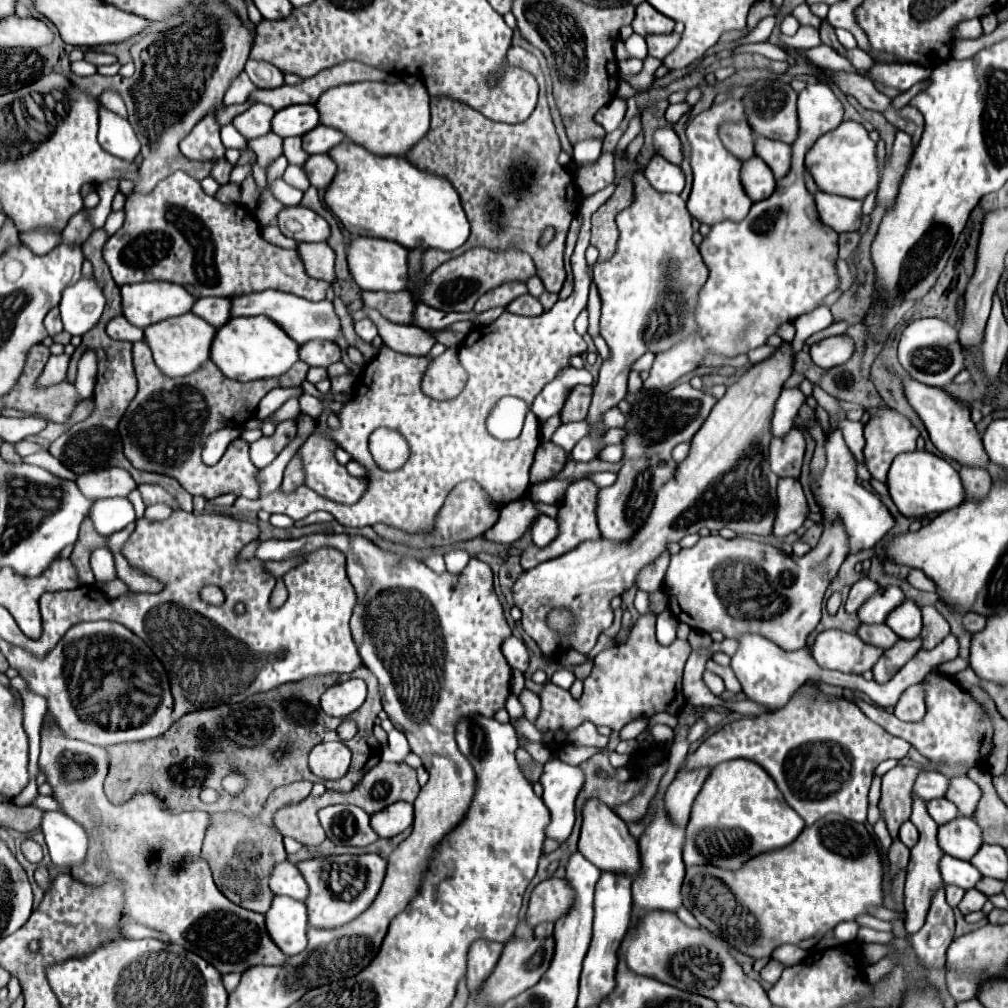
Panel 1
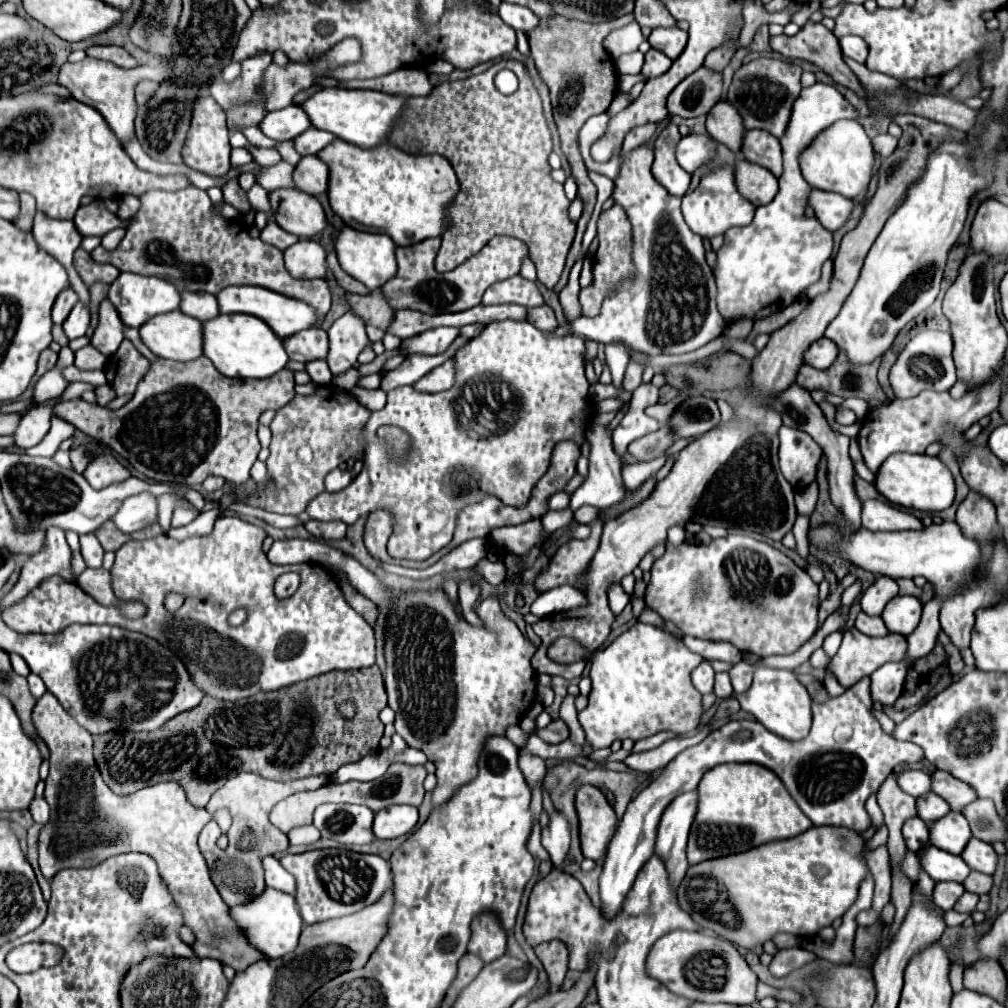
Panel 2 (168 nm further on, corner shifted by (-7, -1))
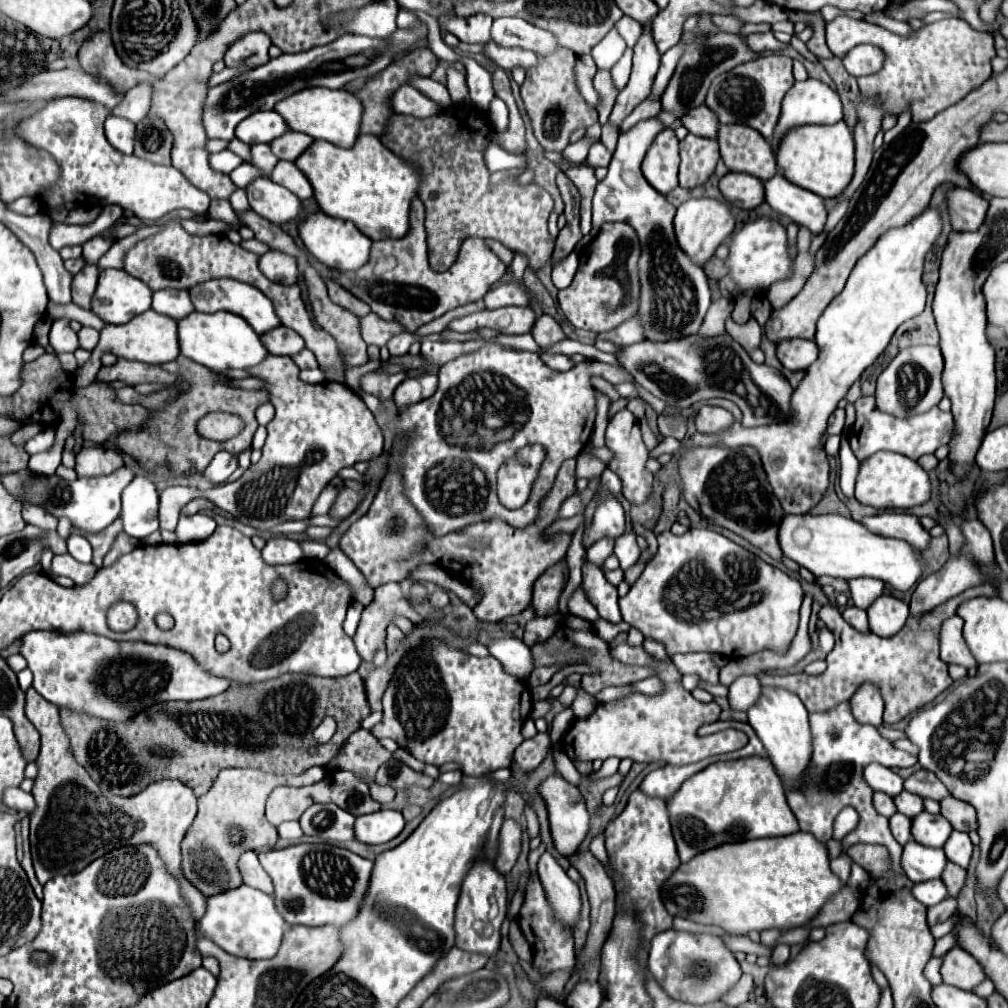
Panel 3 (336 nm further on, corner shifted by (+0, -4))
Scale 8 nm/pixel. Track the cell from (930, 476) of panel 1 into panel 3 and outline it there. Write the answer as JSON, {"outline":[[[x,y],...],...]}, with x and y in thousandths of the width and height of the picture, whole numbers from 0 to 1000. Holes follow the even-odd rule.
{"outline":[[[874,447],[854,457],[850,479],[848,479],[848,495],[852,499],[870,503],[870,505],[902,505],[914,501],[922,495],[924,479],[922,471],[912,463],[910,457],[898,455],[898,451]]]}

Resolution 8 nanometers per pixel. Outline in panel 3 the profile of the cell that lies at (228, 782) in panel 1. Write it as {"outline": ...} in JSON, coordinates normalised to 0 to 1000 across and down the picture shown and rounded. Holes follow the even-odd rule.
{"outline":[[[309,761],[299,769],[271,769],[257,763],[221,763],[211,781],[197,791],[197,807],[180,834],[180,864],[184,872],[201,888],[215,888],[219,884],[239,878],[235,852],[243,844],[271,842],[275,822],[263,813],[263,795],[267,785],[277,779],[309,779],[318,775],[320,761]]]}

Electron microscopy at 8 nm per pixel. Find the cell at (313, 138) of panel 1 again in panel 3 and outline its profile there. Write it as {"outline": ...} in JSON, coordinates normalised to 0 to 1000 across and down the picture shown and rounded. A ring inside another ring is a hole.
{"outline":[[[285,130],[285,134],[279,134],[279,136],[271,138],[269,150],[271,150],[271,154],[275,158],[293,160],[309,142],[311,142],[311,138],[307,134],[303,134],[303,132]]]}

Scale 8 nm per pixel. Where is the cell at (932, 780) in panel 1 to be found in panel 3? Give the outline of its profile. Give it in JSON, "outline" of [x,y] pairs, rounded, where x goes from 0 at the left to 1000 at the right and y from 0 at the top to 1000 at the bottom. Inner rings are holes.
{"outline":[[[862,757],[856,761],[856,773],[860,779],[868,785],[876,785],[880,789],[890,789],[896,783],[896,773],[886,767],[884,763],[872,759],[872,757]]]}

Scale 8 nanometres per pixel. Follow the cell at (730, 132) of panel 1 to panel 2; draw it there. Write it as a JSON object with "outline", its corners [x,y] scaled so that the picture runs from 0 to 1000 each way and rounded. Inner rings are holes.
{"outline":[[[712,101],[702,111],[700,127],[710,141],[722,145],[730,155],[734,155],[738,123],[736,123],[736,115],[730,111],[730,107],[724,101]]]}

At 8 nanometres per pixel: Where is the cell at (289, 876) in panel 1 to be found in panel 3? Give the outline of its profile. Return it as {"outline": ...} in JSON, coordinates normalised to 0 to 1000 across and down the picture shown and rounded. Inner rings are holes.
{"outline":[[[243,844],[243,848],[237,850],[237,866],[239,866],[239,872],[243,878],[247,880],[253,880],[257,884],[263,884],[263,886],[271,886],[271,878],[269,878],[269,872],[267,868],[263,868],[261,860],[257,858],[257,852],[251,844]]]}

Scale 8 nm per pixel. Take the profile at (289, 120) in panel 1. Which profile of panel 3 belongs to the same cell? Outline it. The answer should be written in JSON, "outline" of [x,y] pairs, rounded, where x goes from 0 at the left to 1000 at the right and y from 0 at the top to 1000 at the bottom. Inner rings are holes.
{"outline":[[[255,110],[255,114],[247,114],[233,126],[233,136],[245,144],[253,142],[269,142],[277,134],[285,130],[281,116],[273,110]]]}

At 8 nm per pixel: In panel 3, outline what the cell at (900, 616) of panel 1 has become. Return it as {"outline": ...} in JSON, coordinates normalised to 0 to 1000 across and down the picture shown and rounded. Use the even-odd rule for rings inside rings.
{"outline":[[[874,590],[860,604],[862,624],[872,632],[886,632],[900,616],[902,602],[890,592]]]}

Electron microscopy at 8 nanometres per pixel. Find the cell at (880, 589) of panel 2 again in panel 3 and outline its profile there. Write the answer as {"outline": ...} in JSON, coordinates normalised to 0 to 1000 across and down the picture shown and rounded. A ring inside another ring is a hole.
{"outline":[[[852,572],[852,574],[842,574],[840,578],[842,578],[842,588],[844,588],[846,598],[854,604],[860,604],[876,588],[876,576],[874,574]]]}

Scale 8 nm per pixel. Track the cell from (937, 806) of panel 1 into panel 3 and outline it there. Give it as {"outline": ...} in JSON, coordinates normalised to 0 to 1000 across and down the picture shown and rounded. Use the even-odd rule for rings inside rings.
{"outline":[[[894,785],[892,789],[886,791],[890,805],[894,805],[896,809],[900,809],[902,813],[906,813],[908,809],[912,809],[916,805],[916,793],[902,787],[902,785]]]}

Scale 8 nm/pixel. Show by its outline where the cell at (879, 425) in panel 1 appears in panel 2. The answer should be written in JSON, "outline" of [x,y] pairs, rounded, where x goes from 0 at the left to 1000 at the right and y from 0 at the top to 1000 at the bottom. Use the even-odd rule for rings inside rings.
{"outline":[[[990,367],[978,381],[958,387],[950,397],[944,397],[940,389],[917,387],[909,395],[885,397],[861,409],[855,427],[851,429],[851,440],[859,462],[869,470],[875,458],[887,448],[907,448],[915,450],[925,438],[935,437],[938,440],[938,421],[948,423],[948,427],[960,427],[972,415],[984,411],[992,403],[994,389],[994,369]]]}

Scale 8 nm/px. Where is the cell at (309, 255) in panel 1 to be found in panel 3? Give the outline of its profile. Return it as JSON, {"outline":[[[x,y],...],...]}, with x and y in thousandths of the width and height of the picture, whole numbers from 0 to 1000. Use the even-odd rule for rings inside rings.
{"outline":[[[265,249],[263,253],[259,253],[257,267],[265,277],[279,283],[291,283],[295,281],[295,275],[297,275],[295,259],[277,249]]]}

